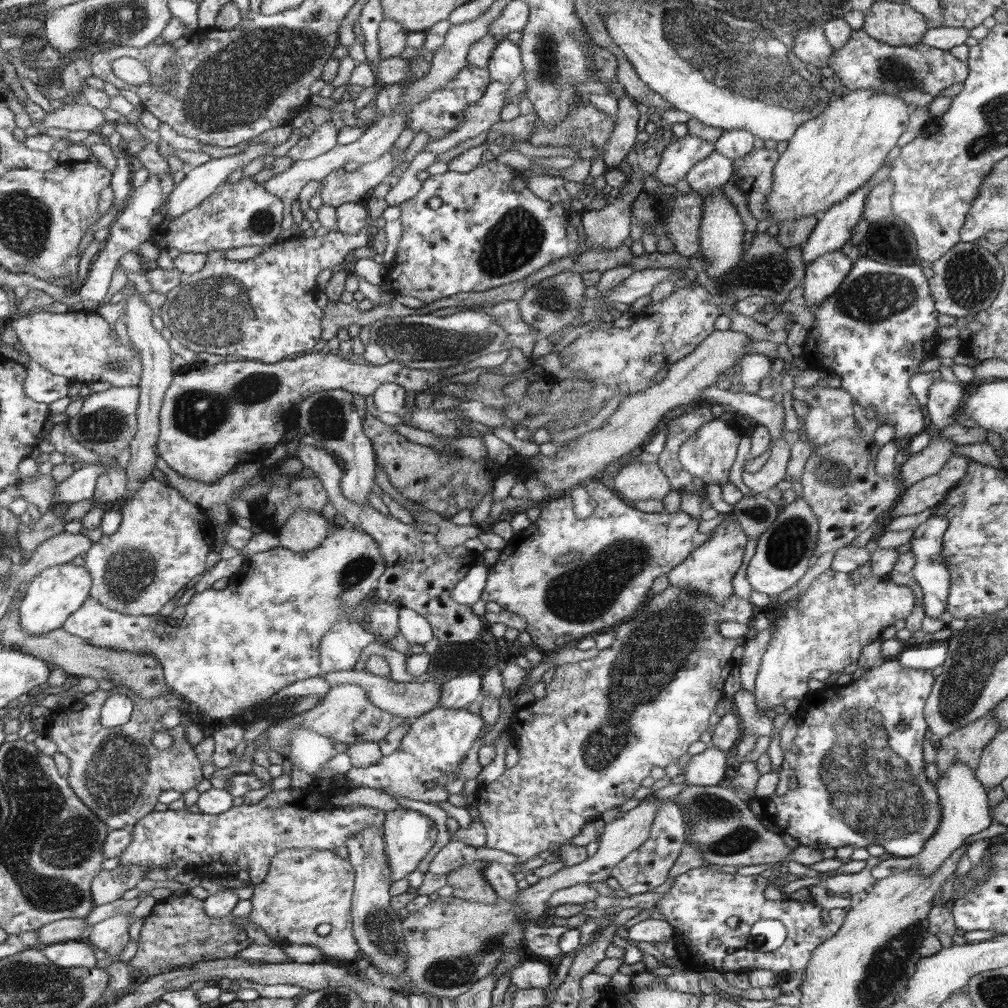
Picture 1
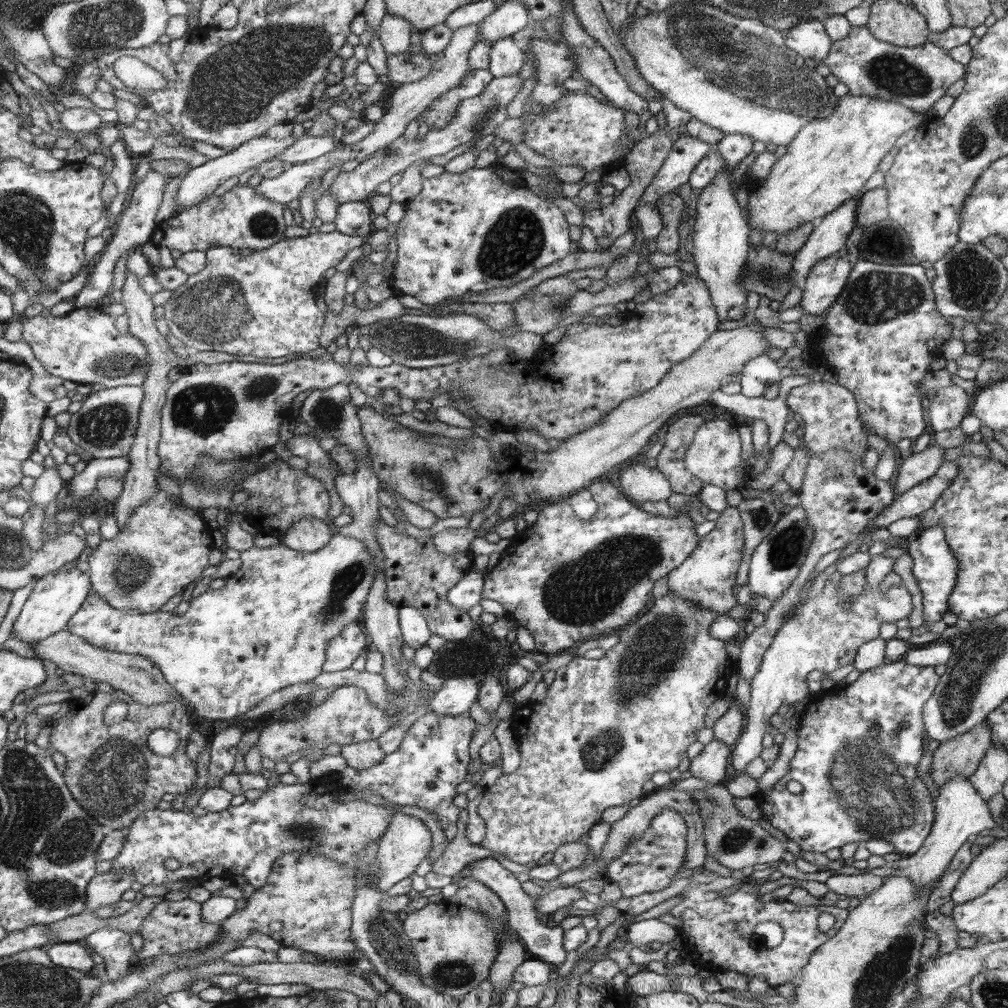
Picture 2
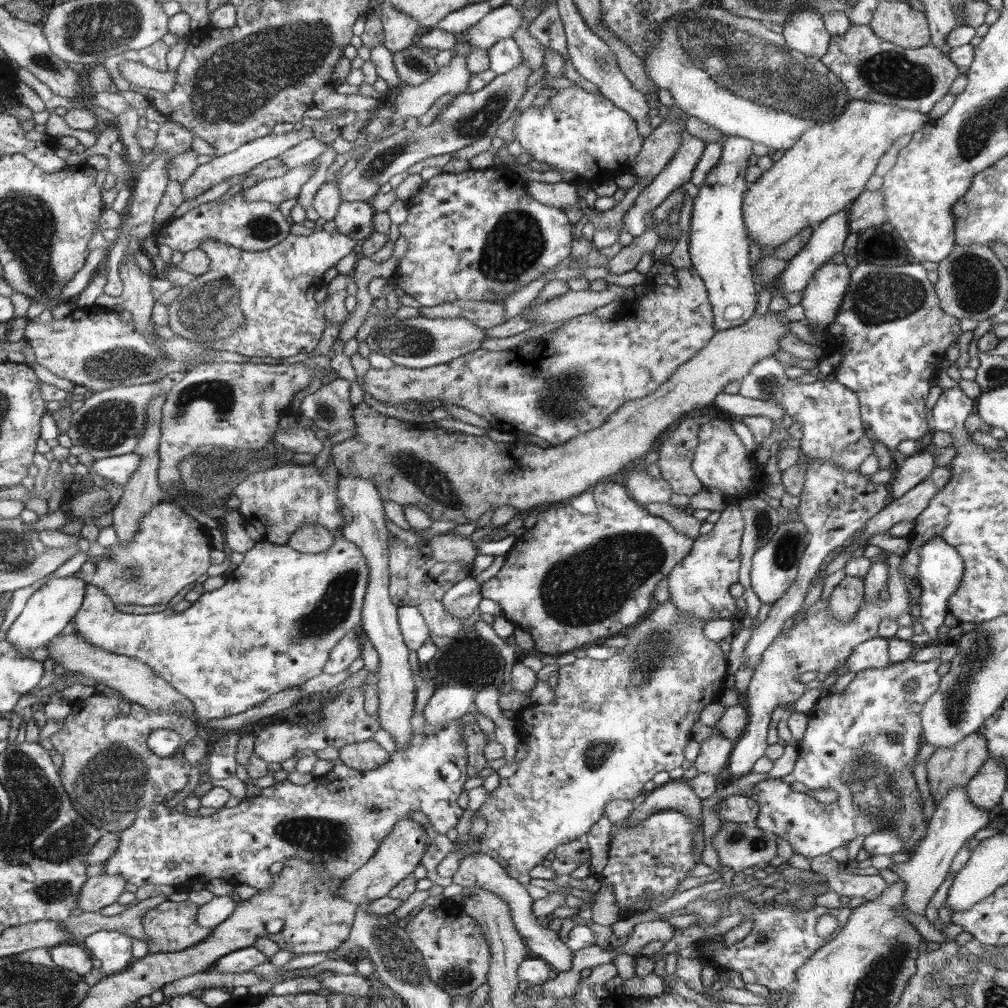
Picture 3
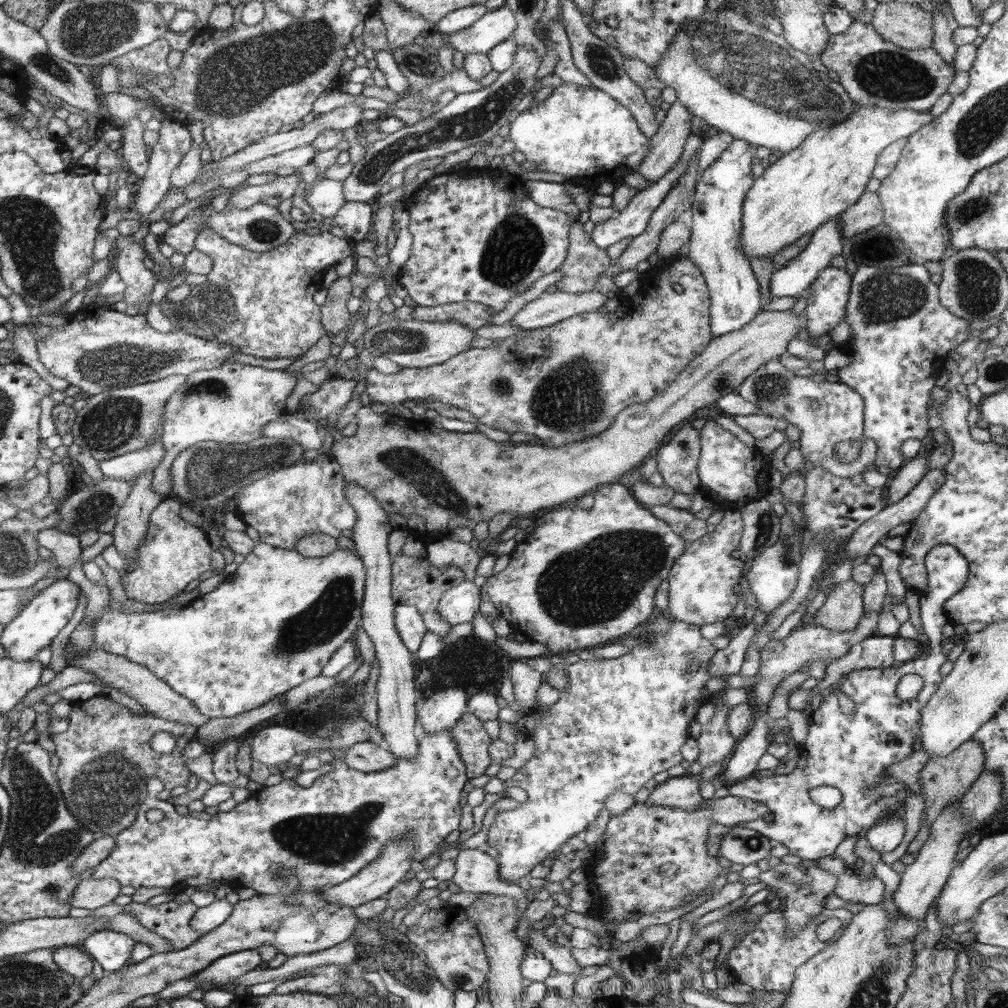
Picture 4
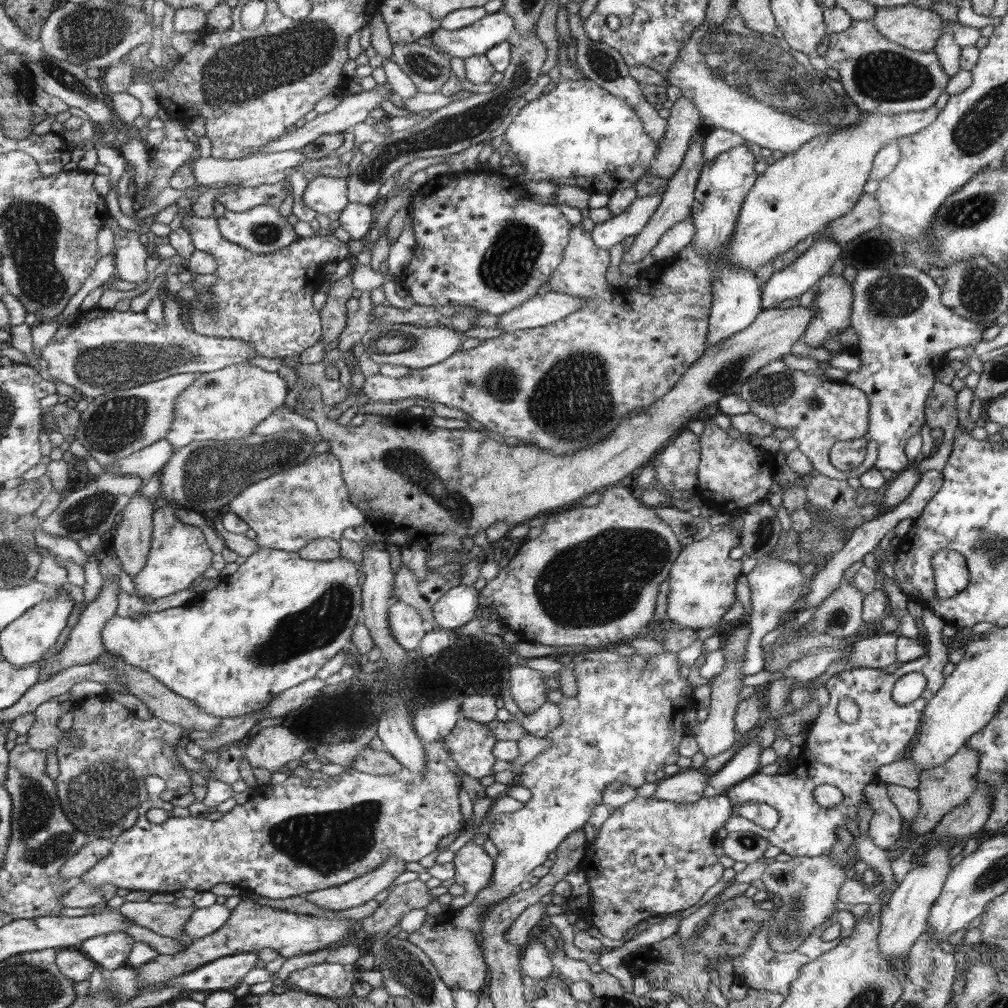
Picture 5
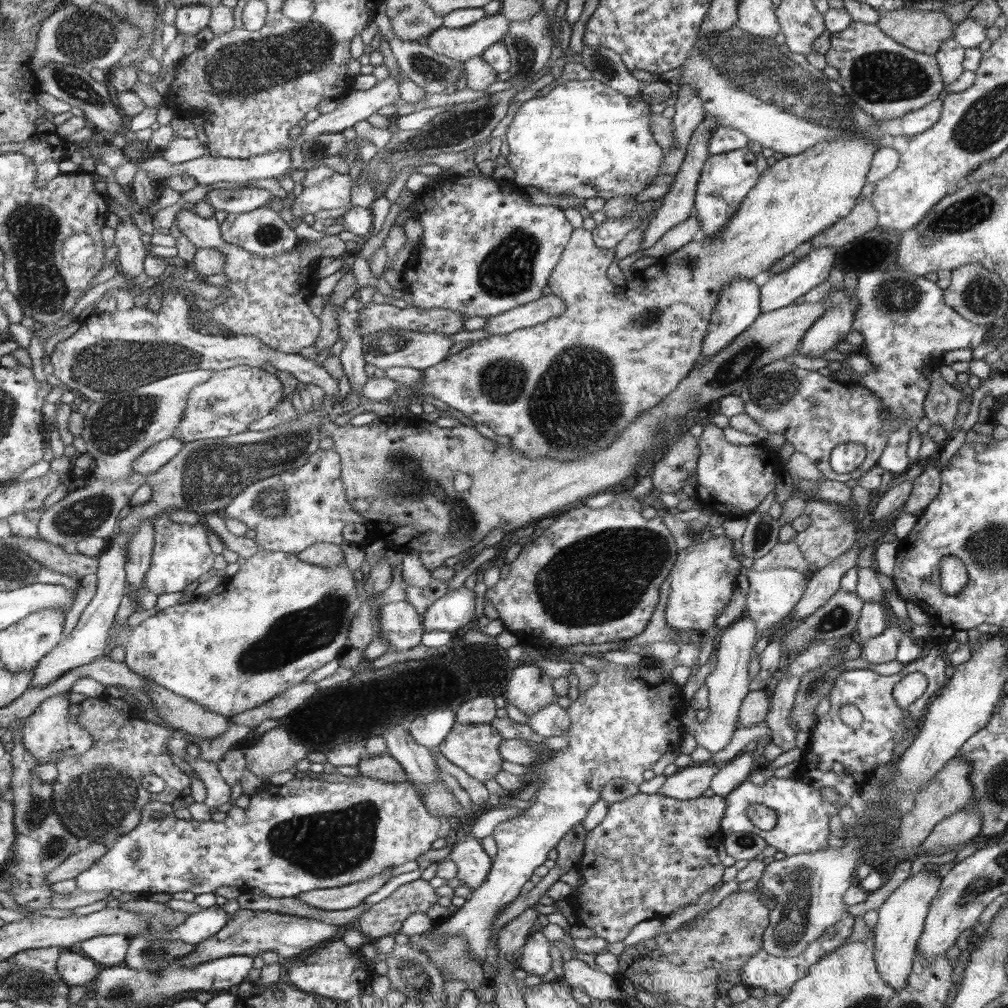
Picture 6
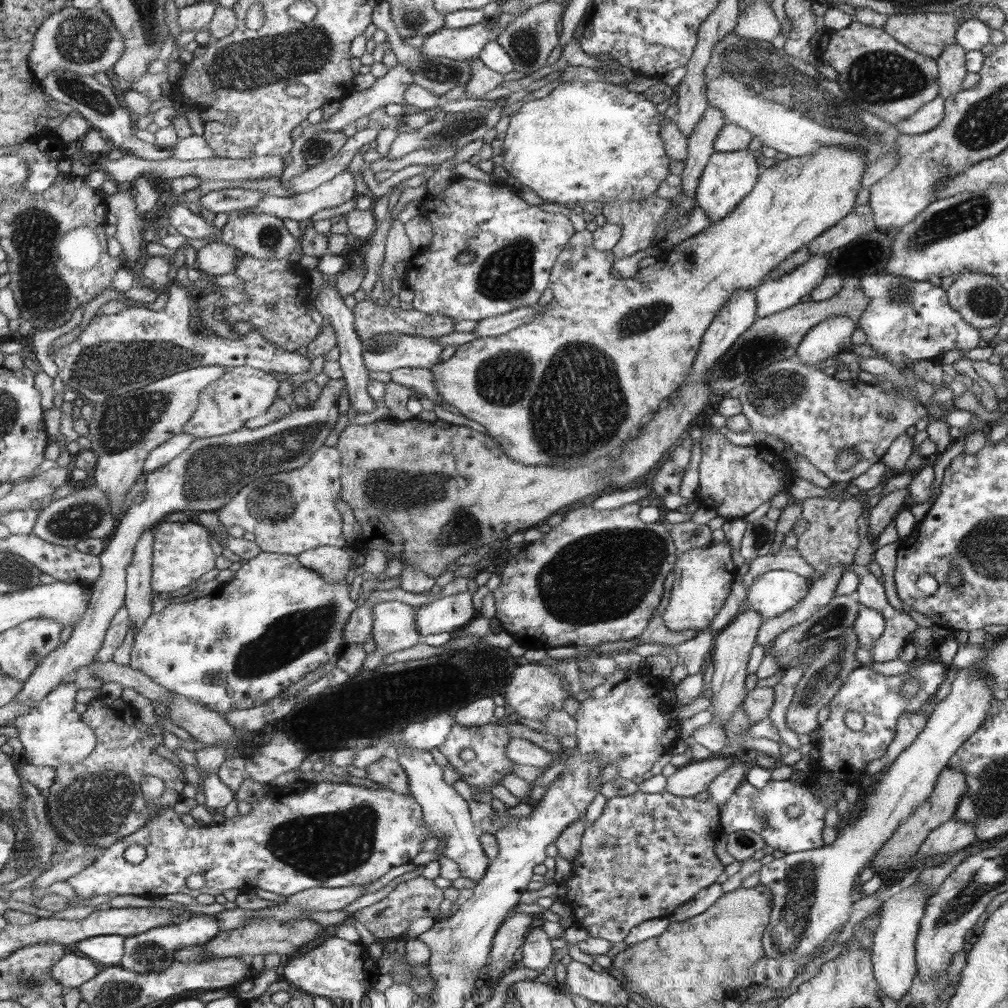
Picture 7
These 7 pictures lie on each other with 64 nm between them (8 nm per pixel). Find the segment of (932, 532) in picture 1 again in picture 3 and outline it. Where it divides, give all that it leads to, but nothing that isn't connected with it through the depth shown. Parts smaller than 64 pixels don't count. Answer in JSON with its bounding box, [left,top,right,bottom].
[917,535,964,643]

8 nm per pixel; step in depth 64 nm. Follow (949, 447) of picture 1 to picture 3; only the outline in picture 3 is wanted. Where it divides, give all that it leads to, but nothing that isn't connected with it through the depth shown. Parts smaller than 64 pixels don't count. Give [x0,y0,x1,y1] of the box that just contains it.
[889,447,937,500]

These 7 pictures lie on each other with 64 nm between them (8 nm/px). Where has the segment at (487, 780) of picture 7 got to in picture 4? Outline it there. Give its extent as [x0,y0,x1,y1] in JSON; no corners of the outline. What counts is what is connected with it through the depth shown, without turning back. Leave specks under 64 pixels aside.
[450,712,493,778]

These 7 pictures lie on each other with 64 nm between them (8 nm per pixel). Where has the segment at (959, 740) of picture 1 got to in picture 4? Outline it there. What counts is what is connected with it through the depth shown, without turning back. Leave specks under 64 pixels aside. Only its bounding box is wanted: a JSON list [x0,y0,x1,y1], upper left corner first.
[921,740,984,825]

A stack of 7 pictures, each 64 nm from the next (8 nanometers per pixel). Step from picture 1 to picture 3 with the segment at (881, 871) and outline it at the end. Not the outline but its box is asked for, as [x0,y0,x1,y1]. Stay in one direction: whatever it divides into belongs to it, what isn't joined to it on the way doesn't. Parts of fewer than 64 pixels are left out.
[888,786,991,915]

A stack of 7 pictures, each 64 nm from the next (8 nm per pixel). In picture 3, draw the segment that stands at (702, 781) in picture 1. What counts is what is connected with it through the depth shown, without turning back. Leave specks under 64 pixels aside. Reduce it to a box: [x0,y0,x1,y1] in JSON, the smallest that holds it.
[693,725,735,780]

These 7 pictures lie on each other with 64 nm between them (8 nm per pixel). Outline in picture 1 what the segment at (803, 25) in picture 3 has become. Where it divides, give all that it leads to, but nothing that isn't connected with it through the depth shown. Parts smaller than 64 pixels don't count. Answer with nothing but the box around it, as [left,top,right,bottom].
[792,26,834,69]

